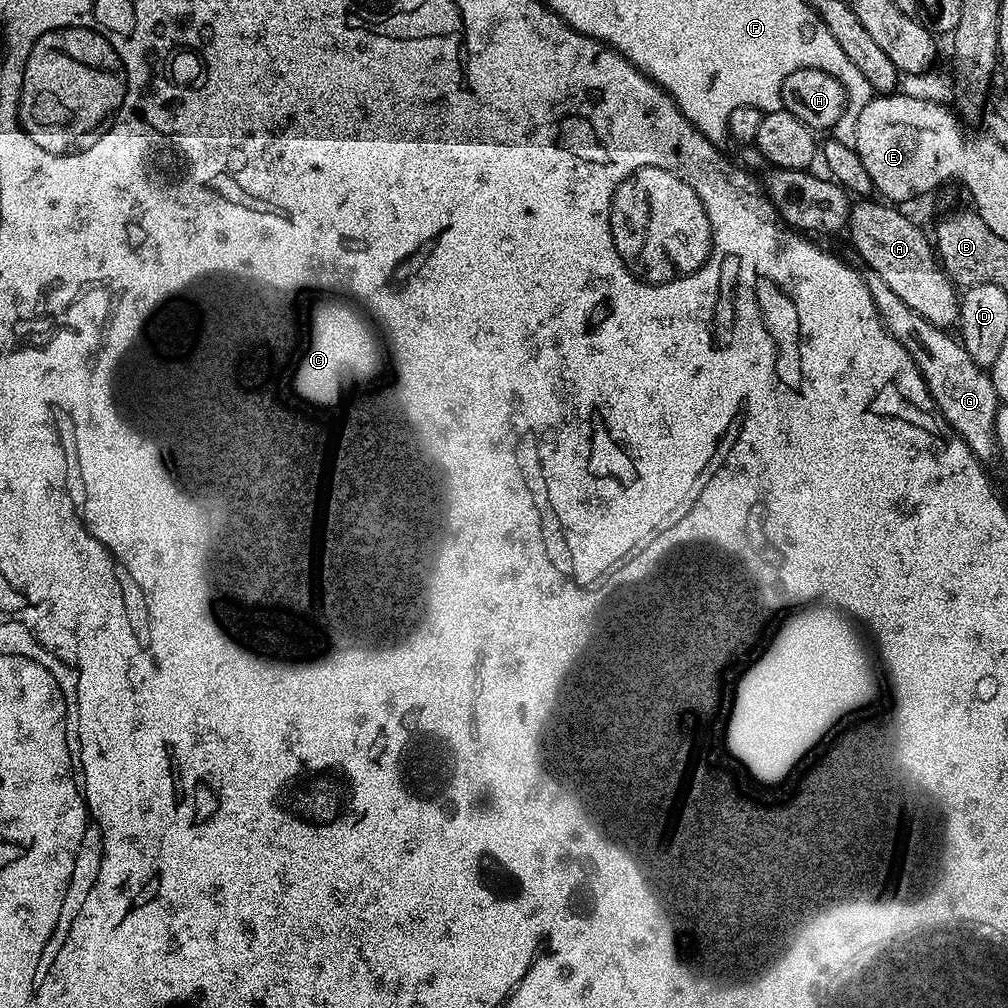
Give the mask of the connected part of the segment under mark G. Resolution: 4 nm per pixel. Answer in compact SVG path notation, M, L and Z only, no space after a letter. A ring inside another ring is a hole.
M874 275L867 277L868 289L874 298L874 306L887 326L888 333L904 347L906 354L914 358L920 377L926 382L938 410L944 415L944 423L952 428L966 442L966 446L976 455L977 460L988 462L997 455L996 410L998 401L992 385L991 375L966 354L963 344L951 331L934 326L922 318L882 278Z

